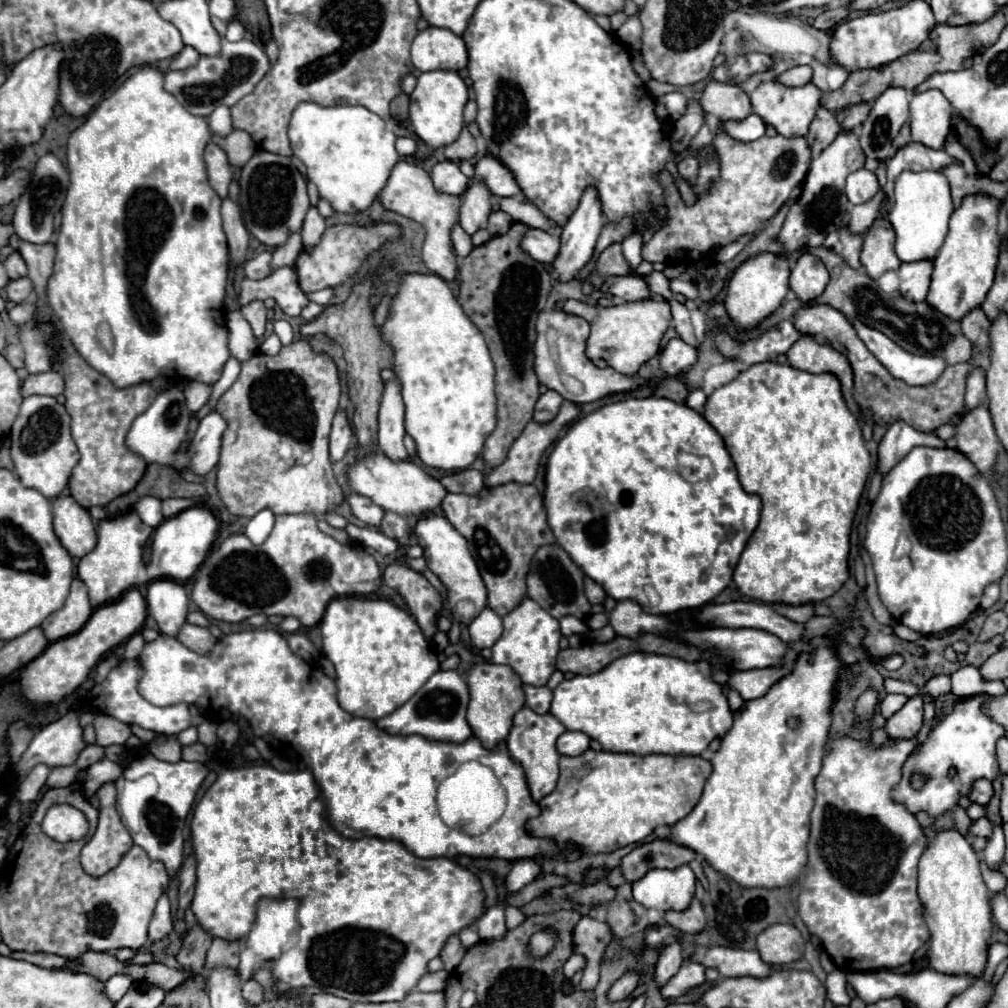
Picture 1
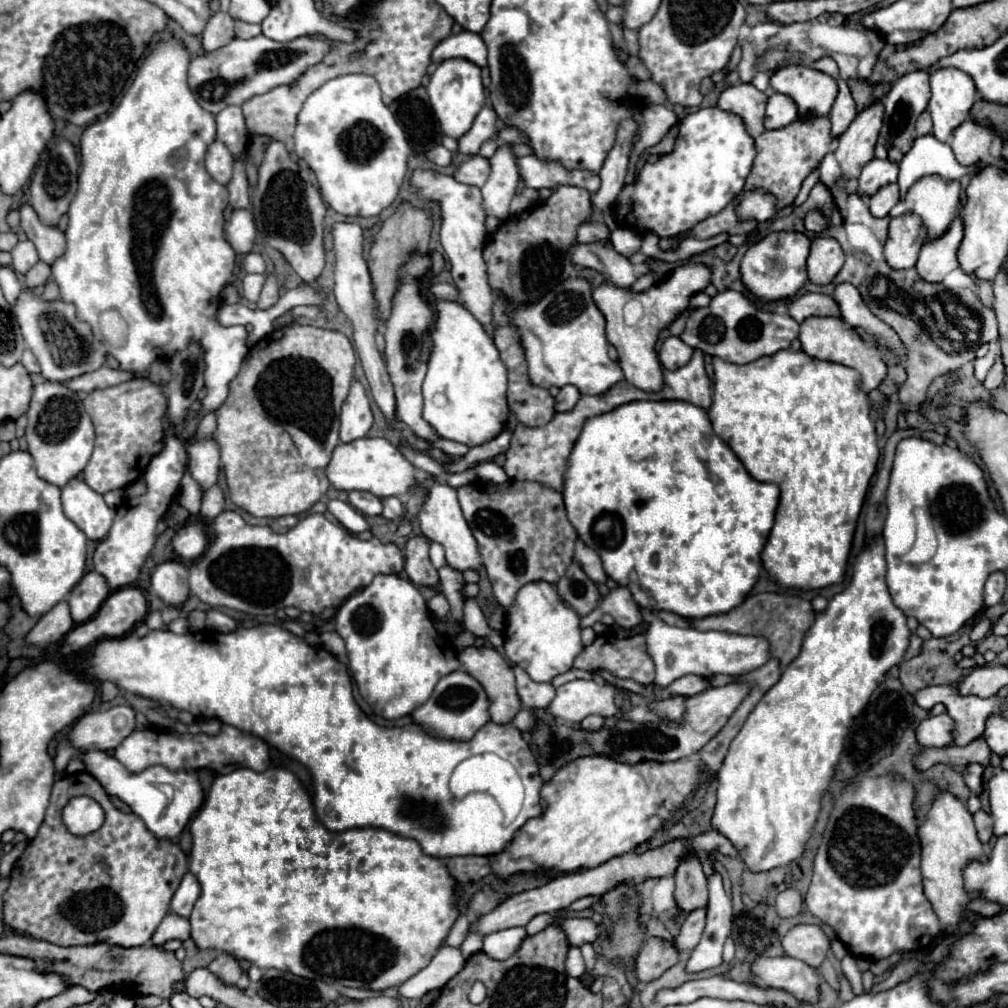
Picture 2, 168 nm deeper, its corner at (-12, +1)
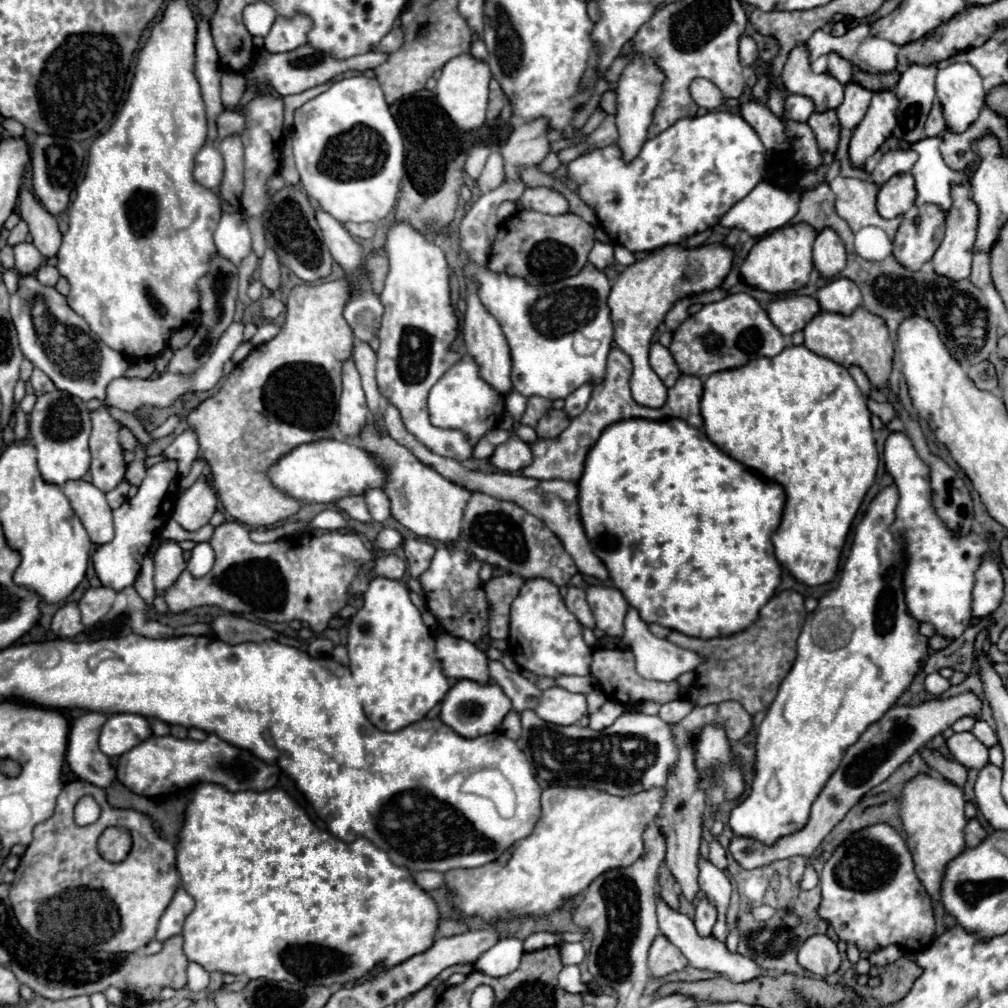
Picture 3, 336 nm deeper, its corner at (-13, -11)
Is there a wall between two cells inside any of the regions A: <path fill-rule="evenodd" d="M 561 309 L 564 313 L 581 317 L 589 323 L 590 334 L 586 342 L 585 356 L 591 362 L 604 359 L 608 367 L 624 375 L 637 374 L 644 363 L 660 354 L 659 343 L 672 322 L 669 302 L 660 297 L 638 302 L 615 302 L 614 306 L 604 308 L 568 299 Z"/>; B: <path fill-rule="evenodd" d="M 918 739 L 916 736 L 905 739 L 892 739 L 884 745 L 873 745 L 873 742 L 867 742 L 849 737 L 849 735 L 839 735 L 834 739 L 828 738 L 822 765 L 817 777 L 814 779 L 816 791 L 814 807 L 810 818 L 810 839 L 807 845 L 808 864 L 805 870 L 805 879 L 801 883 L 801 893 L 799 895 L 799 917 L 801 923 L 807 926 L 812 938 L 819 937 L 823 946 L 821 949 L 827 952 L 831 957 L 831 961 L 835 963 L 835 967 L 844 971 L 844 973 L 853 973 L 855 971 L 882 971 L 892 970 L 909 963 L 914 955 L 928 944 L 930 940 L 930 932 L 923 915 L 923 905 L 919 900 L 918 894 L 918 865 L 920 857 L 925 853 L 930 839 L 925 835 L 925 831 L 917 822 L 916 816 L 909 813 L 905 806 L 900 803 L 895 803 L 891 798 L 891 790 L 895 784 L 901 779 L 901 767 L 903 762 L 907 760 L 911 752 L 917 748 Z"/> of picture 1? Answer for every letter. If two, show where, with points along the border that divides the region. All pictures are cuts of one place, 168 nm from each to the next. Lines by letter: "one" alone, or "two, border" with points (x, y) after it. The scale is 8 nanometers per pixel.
A: one
B: one

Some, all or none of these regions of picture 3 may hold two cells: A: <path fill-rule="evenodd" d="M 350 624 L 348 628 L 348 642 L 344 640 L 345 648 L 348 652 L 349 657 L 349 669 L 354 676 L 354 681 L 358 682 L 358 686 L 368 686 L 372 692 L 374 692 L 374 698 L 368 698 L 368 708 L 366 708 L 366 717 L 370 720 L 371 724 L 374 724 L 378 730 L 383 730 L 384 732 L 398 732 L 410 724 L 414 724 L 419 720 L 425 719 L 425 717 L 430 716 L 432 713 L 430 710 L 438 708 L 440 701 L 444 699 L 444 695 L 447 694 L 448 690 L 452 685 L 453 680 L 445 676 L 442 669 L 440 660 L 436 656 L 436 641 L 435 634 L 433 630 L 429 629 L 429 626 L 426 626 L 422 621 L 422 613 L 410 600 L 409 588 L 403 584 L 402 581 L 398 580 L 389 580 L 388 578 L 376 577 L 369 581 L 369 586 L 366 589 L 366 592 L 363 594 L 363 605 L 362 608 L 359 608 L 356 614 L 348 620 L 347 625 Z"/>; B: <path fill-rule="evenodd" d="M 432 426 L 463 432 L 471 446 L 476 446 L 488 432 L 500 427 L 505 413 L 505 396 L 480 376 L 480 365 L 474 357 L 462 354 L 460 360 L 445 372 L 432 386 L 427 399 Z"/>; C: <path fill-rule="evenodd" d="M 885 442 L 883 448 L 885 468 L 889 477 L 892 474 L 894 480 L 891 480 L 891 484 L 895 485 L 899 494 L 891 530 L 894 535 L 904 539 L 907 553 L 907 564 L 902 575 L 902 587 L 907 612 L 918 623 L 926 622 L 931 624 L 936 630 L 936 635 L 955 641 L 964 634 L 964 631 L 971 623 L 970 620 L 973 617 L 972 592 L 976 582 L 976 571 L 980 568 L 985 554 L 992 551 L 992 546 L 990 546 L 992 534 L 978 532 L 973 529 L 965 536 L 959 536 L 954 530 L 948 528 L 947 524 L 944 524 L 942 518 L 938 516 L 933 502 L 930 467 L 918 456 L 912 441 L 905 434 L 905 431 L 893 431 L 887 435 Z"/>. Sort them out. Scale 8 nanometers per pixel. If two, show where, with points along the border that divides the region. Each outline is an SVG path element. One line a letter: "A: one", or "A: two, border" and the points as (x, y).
A: one
B: one
C: one

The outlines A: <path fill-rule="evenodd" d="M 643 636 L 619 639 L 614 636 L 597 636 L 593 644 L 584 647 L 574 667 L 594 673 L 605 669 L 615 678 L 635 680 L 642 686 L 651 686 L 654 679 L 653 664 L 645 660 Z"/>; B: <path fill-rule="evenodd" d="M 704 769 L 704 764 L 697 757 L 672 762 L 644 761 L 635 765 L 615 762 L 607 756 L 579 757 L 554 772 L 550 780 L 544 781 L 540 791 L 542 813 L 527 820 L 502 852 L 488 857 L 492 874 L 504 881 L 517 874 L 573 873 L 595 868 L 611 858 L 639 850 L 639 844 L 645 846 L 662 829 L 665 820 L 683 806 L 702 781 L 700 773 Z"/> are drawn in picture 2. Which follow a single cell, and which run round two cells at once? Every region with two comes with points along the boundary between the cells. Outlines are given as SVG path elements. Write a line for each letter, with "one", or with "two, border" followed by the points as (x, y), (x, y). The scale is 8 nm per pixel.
A: one
B: one

